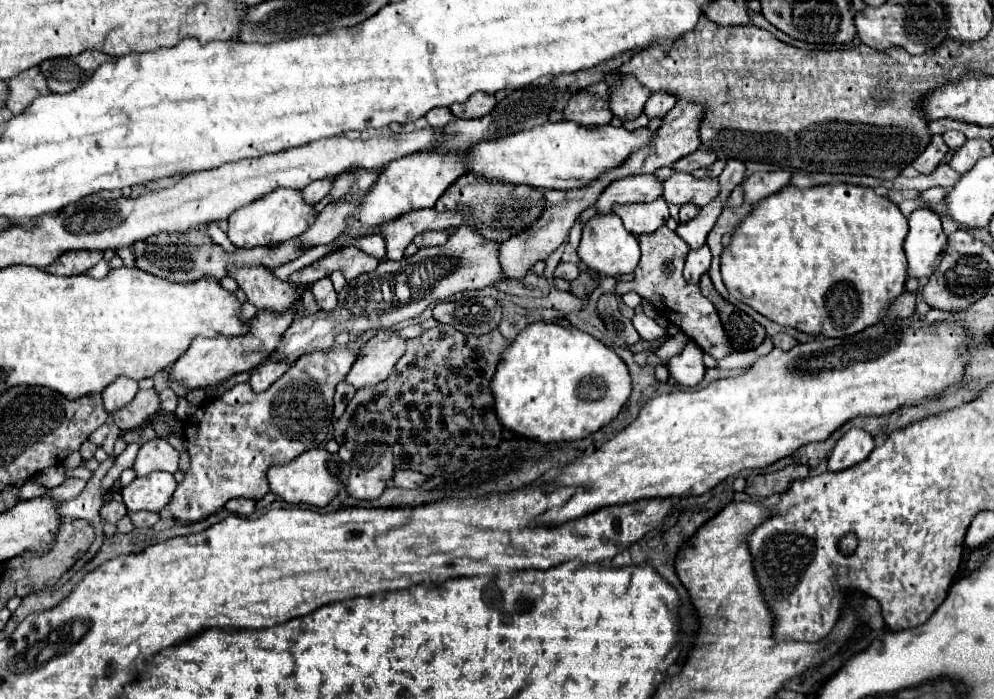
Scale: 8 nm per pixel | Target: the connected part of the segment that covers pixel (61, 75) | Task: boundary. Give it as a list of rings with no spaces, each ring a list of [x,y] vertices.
[[[84,51],[76,57],[58,57],[44,61],[40,65],[40,71],[46,77],[50,91],[68,93],[86,83],[90,73],[94,73],[106,61],[114,61],[114,57],[100,51]]]

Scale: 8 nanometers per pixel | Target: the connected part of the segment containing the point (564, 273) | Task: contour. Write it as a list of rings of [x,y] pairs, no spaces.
[[[558,263],[558,267],[556,267],[556,277],[562,277],[562,279],[566,279],[566,281],[574,281],[576,277],[578,277],[578,267],[574,265],[574,263]]]

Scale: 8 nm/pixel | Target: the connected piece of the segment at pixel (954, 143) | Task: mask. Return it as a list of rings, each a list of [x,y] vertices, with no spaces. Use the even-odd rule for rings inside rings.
[[[946,131],[942,137],[944,137],[944,143],[946,143],[952,151],[956,151],[958,147],[962,147],[962,145],[966,143],[966,137],[964,137],[960,131]]]

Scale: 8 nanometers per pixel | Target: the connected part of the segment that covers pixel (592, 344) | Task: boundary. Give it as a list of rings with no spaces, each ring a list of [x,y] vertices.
[[[530,323],[526,325],[518,337],[508,345],[508,349],[502,353],[500,357],[500,365],[496,367],[496,377],[492,377],[492,395],[496,397],[496,417],[500,417],[502,425],[508,429],[508,431],[514,431],[518,435],[524,435],[528,439],[536,439],[540,443],[554,443],[554,441],[574,441],[574,439],[584,439],[586,435],[598,431],[600,427],[608,425],[624,407],[624,403],[628,401],[630,397],[630,375],[628,375],[628,369],[624,365],[624,361],[606,345],[602,345],[600,341],[596,341],[594,337],[590,337],[588,333],[576,329],[576,327],[562,327],[558,323]]]

